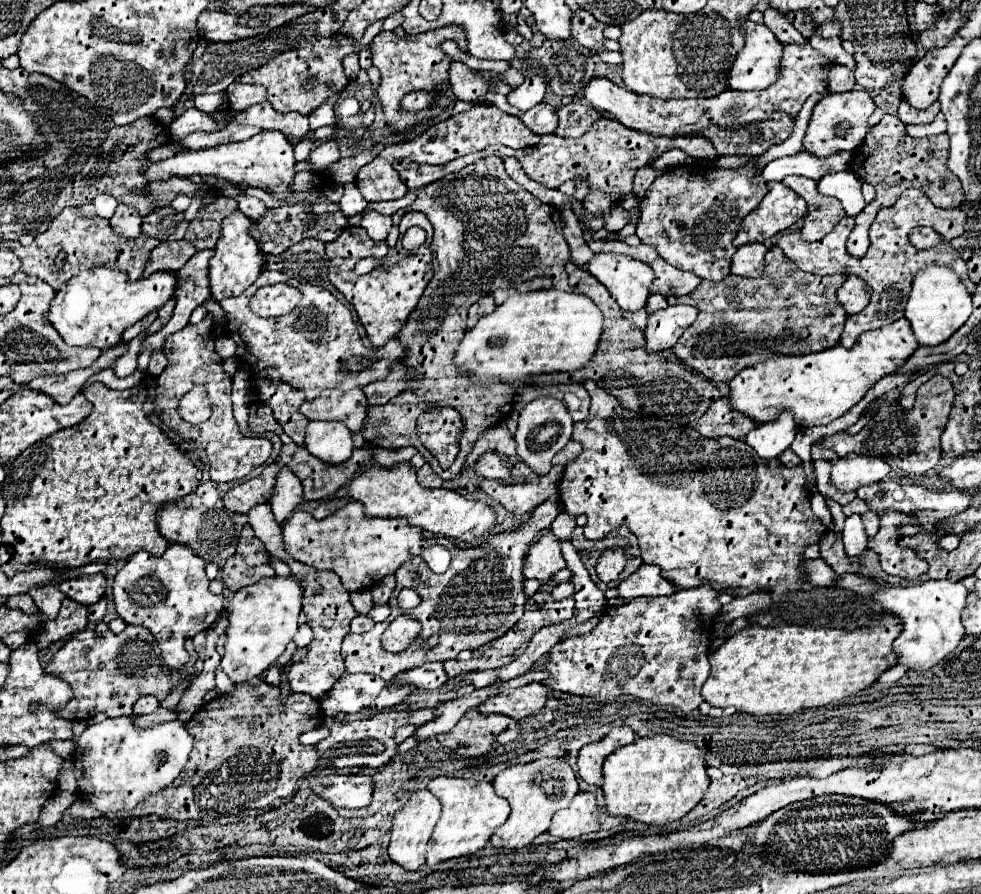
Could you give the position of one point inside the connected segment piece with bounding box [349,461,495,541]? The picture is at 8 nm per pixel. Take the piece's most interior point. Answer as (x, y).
(393, 491)

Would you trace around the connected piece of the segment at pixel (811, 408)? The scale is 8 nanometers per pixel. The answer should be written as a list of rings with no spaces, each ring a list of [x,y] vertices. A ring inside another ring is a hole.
[[[903,317],[877,331],[863,333],[851,349],[835,345],[811,355],[773,357],[755,367],[743,369],[729,383],[731,405],[753,417],[757,423],[775,421],[781,411],[791,411],[799,429],[827,425],[855,407],[879,379],[903,367],[917,347],[919,343],[911,333],[911,325]]]

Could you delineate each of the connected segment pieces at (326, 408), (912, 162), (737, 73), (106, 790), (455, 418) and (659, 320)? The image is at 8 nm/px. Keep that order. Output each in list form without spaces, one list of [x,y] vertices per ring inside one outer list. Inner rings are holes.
[[[325,389],[317,399],[305,401],[301,405],[301,413],[307,419],[341,421],[353,433],[361,429],[365,411],[367,411],[367,399],[363,389],[351,389],[351,391]]]
[[[883,115],[883,119],[879,121],[879,125],[875,125],[867,139],[863,141],[863,145],[855,151],[855,161],[851,165],[851,169],[867,183],[871,183],[877,191],[875,201],[871,201],[863,213],[857,215],[857,223],[847,239],[847,253],[851,257],[863,257],[863,253],[867,253],[869,247],[869,227],[875,221],[875,215],[881,207],[891,207],[899,195],[907,189],[907,187],[917,187],[921,189],[937,207],[943,209],[955,209],[961,205],[963,199],[963,191],[959,185],[959,179],[955,179],[951,175],[951,171],[947,169],[947,149],[949,149],[949,137],[945,133],[941,135],[931,135],[925,139],[913,139],[907,135],[905,131],[905,123],[895,117],[895,115]]]
[[[743,17],[737,21],[739,29],[745,33],[745,45],[743,49],[737,53],[731,71],[729,71],[729,89],[737,89],[737,91],[751,91],[751,89],[767,89],[767,85],[771,85],[775,81],[777,71],[779,71],[779,57],[783,55],[783,45],[777,41],[777,37],[765,27],[765,25],[757,25],[753,21],[749,21],[749,17]]]
[[[117,717],[117,719],[105,719],[99,725],[89,725],[77,739],[77,749],[73,755],[79,795],[87,797],[87,801],[101,813],[131,811],[145,797],[159,793],[167,785],[171,785],[171,781],[181,773],[183,765],[187,763],[191,745],[193,737],[185,731],[185,725],[181,721],[169,721],[165,725],[157,725],[151,729],[137,729],[131,717]]]
[[[437,409],[421,413],[417,419],[417,435],[431,451],[441,467],[449,467],[459,453],[459,439],[463,433],[463,419],[453,409]]]
[[[675,305],[649,315],[649,323],[645,329],[647,351],[665,351],[671,349],[683,331],[695,321],[697,307],[691,305]]]

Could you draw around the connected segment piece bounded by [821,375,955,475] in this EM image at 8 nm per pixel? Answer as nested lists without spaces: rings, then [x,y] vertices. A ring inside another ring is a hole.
[[[935,375],[919,387],[915,407],[911,411],[901,411],[901,407],[895,403],[883,403],[871,415],[871,423],[863,427],[857,435],[837,433],[831,437],[823,437],[821,445],[835,451],[839,457],[845,457],[847,453],[875,453],[875,457],[883,457],[891,467],[899,471],[923,475],[931,471],[941,459],[939,437],[949,419],[953,397],[955,391],[951,381],[943,375]]]

